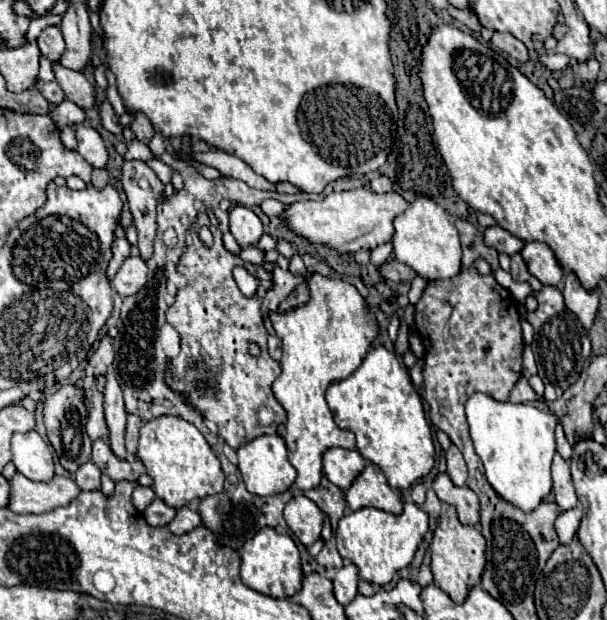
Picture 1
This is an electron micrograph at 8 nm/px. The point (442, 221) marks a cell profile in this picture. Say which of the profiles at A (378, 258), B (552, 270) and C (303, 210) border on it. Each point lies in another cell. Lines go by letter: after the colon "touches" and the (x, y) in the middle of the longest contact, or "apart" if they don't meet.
A: touches (391, 249)
B: apart
C: touches (395, 217)

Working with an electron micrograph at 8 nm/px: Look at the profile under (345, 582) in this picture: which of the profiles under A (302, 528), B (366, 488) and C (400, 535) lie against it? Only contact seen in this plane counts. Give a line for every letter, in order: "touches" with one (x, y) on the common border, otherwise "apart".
A: apart
B: apart
C: touches (358, 570)

